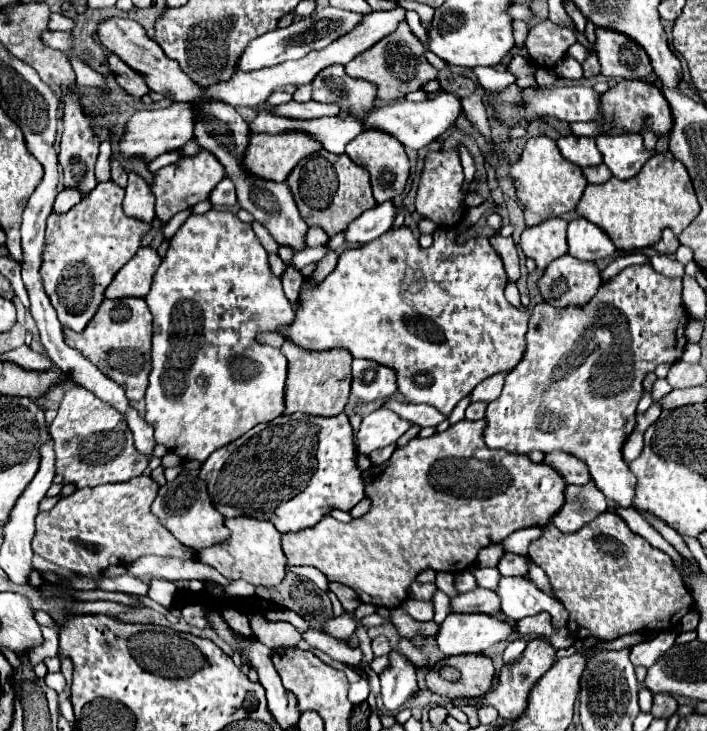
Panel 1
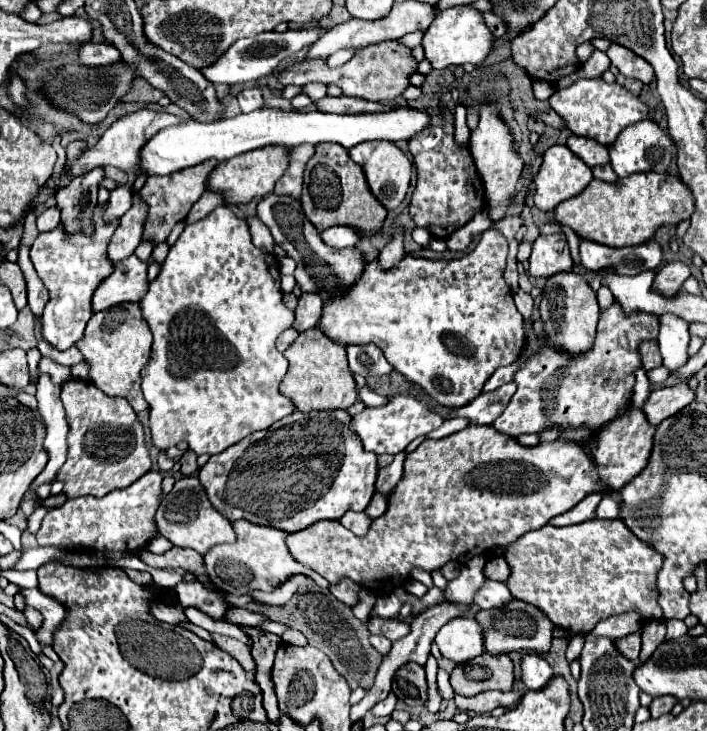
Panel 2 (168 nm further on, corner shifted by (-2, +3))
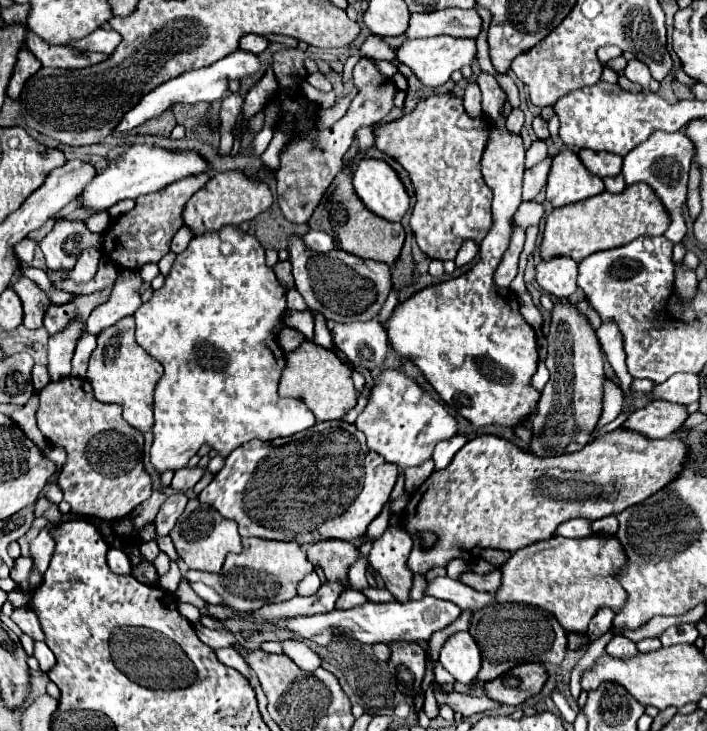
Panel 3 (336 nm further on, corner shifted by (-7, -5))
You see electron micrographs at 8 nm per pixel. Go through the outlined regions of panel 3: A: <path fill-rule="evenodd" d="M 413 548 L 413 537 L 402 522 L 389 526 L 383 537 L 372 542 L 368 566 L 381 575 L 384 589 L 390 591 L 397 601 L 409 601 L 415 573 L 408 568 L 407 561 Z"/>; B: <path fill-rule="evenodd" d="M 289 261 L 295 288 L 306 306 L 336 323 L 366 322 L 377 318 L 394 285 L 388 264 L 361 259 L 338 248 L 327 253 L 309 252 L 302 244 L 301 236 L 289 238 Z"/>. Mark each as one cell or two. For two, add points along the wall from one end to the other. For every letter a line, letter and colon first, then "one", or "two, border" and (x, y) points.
A: one
B: one

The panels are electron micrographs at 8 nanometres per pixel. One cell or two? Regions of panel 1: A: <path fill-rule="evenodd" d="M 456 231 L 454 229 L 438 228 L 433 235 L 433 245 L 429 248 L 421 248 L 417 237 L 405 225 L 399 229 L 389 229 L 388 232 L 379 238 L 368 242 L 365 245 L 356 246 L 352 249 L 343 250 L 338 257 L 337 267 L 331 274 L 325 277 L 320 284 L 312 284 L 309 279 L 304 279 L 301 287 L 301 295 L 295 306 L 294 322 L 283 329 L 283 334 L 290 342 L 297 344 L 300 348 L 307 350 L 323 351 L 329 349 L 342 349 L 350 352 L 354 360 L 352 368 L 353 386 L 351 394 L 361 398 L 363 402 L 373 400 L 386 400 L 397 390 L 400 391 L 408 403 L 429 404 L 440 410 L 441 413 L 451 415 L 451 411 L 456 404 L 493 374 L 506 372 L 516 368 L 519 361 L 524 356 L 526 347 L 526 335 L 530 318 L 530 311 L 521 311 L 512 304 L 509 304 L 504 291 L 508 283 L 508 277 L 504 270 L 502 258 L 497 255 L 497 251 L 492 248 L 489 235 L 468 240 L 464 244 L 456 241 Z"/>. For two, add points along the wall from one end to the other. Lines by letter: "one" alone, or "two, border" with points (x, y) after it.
A: two, border (354, 359), (356, 357), (370, 358), (390, 367), (395, 372), (398, 389)

